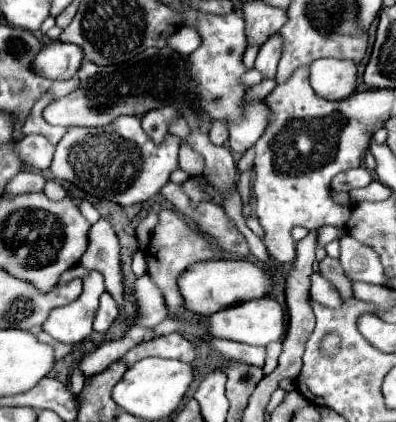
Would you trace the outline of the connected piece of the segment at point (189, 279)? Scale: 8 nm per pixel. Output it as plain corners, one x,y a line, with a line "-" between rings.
211,260
211,262
197,262
195,266
187,268
183,272
183,278
179,278
179,288
181,294
185,296
189,310
195,310
195,314
211,316
239,302
271,296
273,280
267,270
249,260

